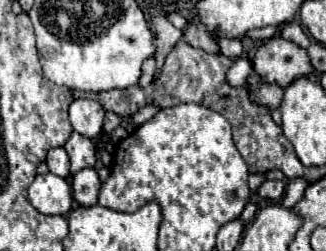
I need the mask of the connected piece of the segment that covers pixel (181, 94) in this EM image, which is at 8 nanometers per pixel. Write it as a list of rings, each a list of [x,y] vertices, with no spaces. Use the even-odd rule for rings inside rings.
[[[185,42],[175,44],[175,48],[167,54],[165,64],[159,72],[159,76],[149,84],[147,88],[141,88],[139,84],[129,86],[125,90],[109,90],[99,94],[87,94],[73,90],[75,98],[95,98],[101,102],[101,106],[109,112],[115,112],[119,116],[133,116],[137,110],[141,110],[147,104],[155,104],[161,108],[177,106],[177,104],[201,104],[205,108],[217,110],[227,122],[233,126],[233,140],[237,150],[241,152],[243,160],[249,166],[249,172],[269,172],[269,170],[281,170],[289,180],[297,176],[307,176],[307,168],[301,166],[301,160],[297,158],[293,144],[283,136],[281,126],[277,126],[271,118],[271,112],[263,106],[257,106],[249,100],[245,88],[233,88],[225,82],[225,72],[233,64],[231,58],[225,58],[223,54],[209,54],[201,48],[193,48]]]

